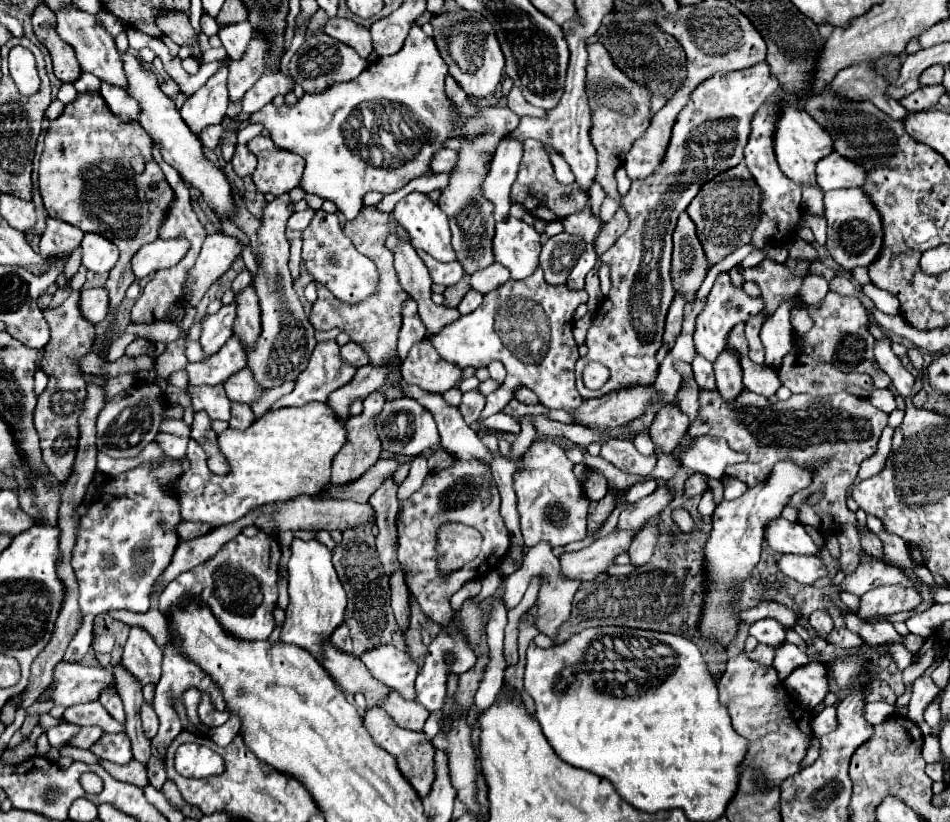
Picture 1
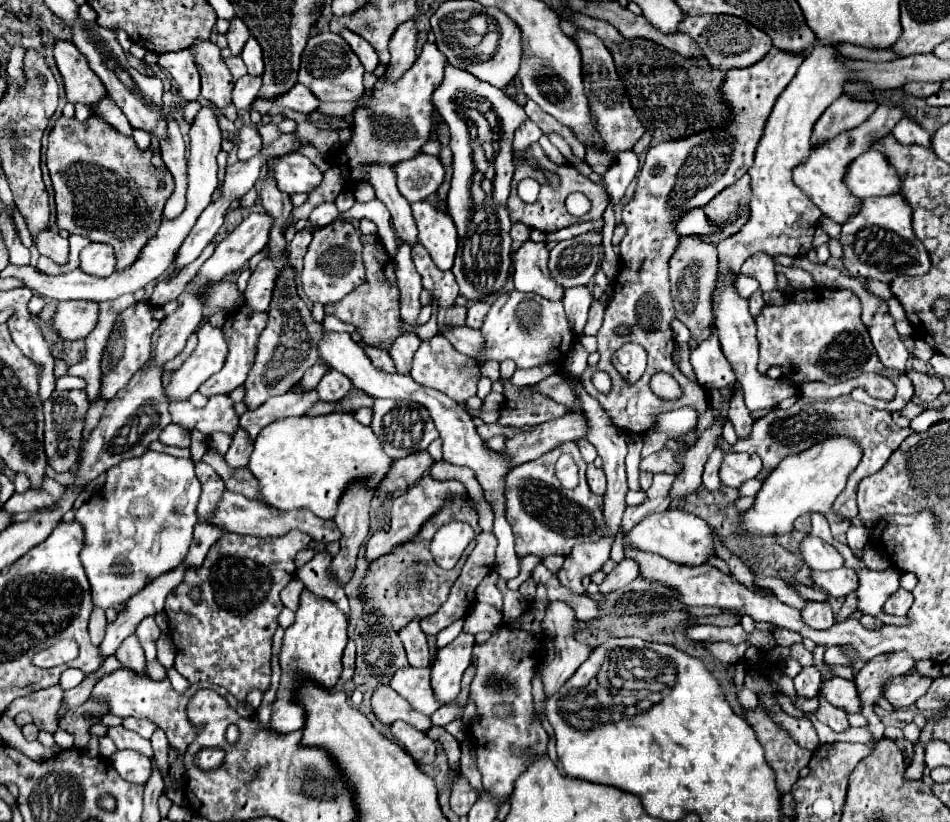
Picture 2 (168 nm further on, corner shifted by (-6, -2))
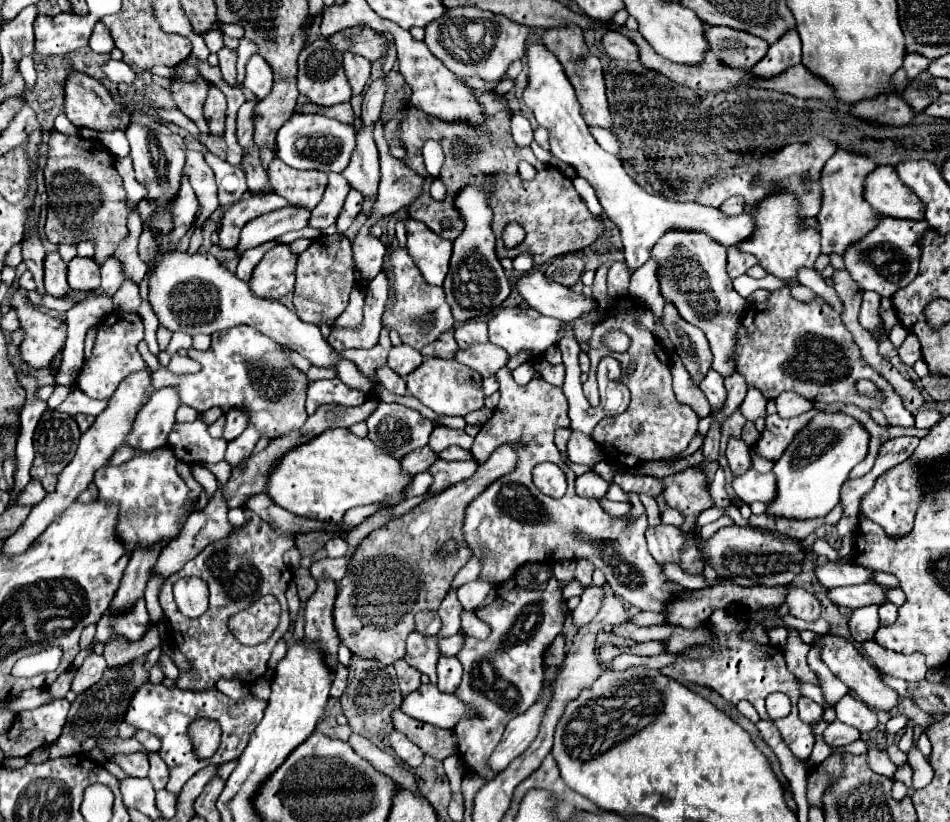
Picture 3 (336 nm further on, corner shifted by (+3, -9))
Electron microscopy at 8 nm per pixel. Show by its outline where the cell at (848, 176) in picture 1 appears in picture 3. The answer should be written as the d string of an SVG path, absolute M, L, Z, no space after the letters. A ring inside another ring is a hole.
M877 166L865 176L863 196L877 212L893 218L921 220L921 200L899 180L893 166Z

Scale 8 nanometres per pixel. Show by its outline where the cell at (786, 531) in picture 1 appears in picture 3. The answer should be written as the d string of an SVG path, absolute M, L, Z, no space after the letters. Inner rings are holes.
M837 562L817 564L815 576L817 576L819 584L825 588L871 582L871 570L867 570L859 564L837 564Z

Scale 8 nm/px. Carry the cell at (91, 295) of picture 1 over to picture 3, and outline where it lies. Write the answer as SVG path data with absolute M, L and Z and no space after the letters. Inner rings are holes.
M21 288L11 298L11 306L17 310L21 328L25 330L25 338L19 346L21 358L33 368L49 366L65 346L67 324L27 304L27 292Z

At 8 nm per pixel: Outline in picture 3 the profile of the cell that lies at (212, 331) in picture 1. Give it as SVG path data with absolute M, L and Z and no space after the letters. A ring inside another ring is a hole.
M159 388L151 394L149 402L139 410L135 428L127 438L131 448L155 450L167 444L167 432L175 424L175 412L179 408L177 388Z

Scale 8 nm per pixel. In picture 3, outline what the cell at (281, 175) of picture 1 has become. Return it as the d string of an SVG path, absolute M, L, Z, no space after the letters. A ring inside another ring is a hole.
M271 160L267 170L269 182L273 186L273 192L289 200L293 206L303 206L307 210L313 210L325 188L327 188L327 174L315 172L315 170L295 170L281 160Z

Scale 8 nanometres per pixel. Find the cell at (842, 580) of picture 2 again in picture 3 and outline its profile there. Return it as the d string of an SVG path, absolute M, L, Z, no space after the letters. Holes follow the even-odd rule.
M867 582L867 584L857 584L857 586L839 586L839 588L829 588L827 590L827 598L837 604L837 606L845 606L845 608L861 608L861 606L869 606L869 604L883 604L885 594L883 588L879 584Z

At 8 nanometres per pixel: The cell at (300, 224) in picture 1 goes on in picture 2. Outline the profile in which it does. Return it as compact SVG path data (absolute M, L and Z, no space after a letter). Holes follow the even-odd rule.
M322 203L322 205L318 205L312 213L310 213L310 223L312 225L328 225L328 223L332 223L334 219L338 217L338 209L336 209L336 203Z

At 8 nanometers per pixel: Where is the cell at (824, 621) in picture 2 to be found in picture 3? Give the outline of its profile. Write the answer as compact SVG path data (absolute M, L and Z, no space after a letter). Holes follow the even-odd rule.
M797 586L789 588L787 606L789 606L791 616L801 618L805 622L815 622L819 618L819 610L821 610L819 600L813 594L809 594L807 590L797 588Z

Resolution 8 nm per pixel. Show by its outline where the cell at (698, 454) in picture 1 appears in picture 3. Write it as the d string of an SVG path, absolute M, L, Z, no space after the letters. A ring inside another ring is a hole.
M749 468L739 476L731 476L731 488L743 502L759 500L767 504L767 500L771 500L771 496L775 494L775 476L771 476L771 472L757 474L753 468Z

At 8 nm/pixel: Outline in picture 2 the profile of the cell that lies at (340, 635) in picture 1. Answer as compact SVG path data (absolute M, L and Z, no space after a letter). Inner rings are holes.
M350 639L346 649L344 649L344 657L342 657L342 663L344 663L342 679L352 679L352 675L354 675L354 659L356 659L356 647L354 647L354 641Z

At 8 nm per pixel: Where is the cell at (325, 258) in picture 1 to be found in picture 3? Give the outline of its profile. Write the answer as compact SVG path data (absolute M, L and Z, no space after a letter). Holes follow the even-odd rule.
M343 234L321 236L297 258L297 282L293 290L293 306L297 316L311 324L331 324L343 308L347 308L349 294L353 290L353 250L351 242Z

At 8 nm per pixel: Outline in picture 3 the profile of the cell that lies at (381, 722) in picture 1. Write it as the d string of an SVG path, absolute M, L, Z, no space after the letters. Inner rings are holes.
M391 732L389 734L389 744L391 744L391 748L397 752L397 756L405 762L405 764L409 764L411 768L417 768L419 764L423 764L423 752L417 748L417 744L413 744L407 736L403 736L401 732Z

